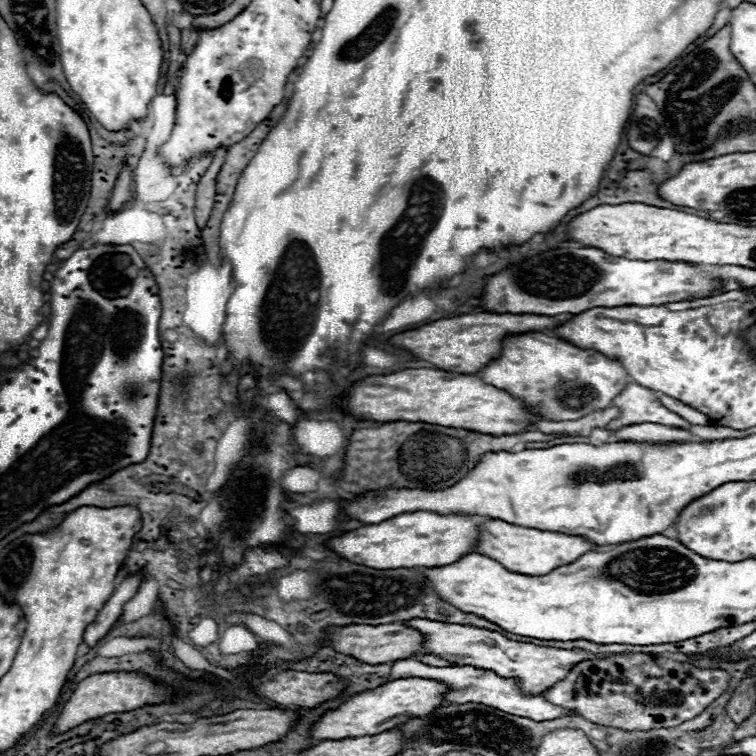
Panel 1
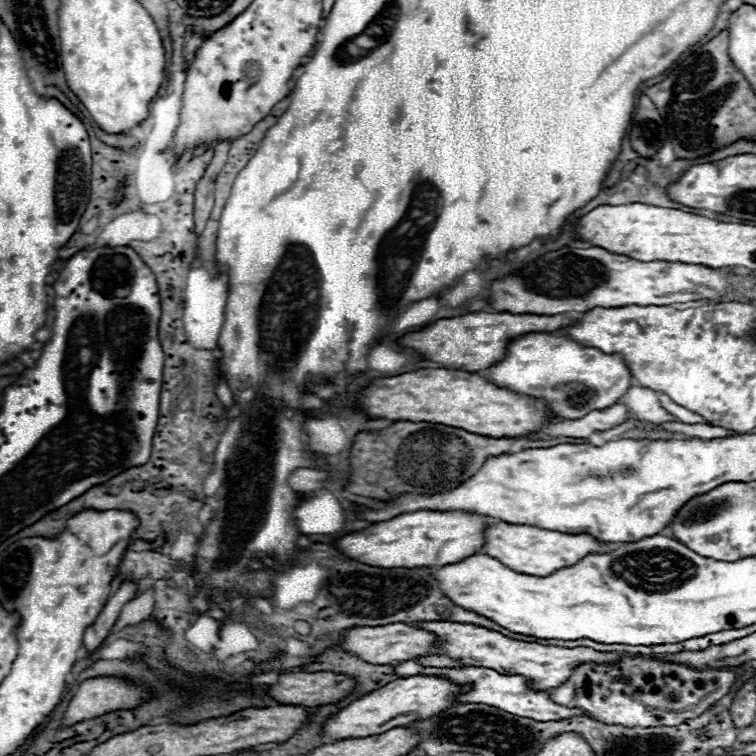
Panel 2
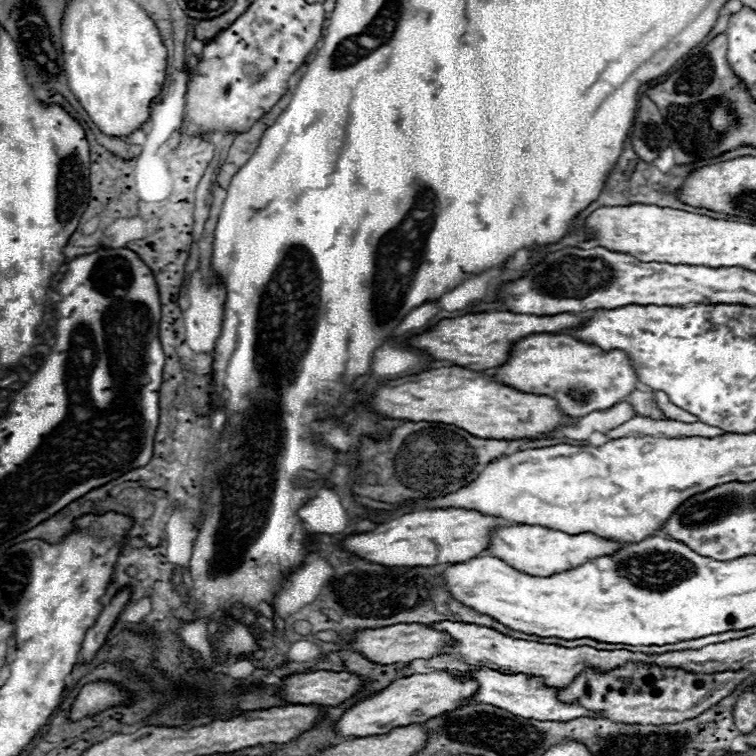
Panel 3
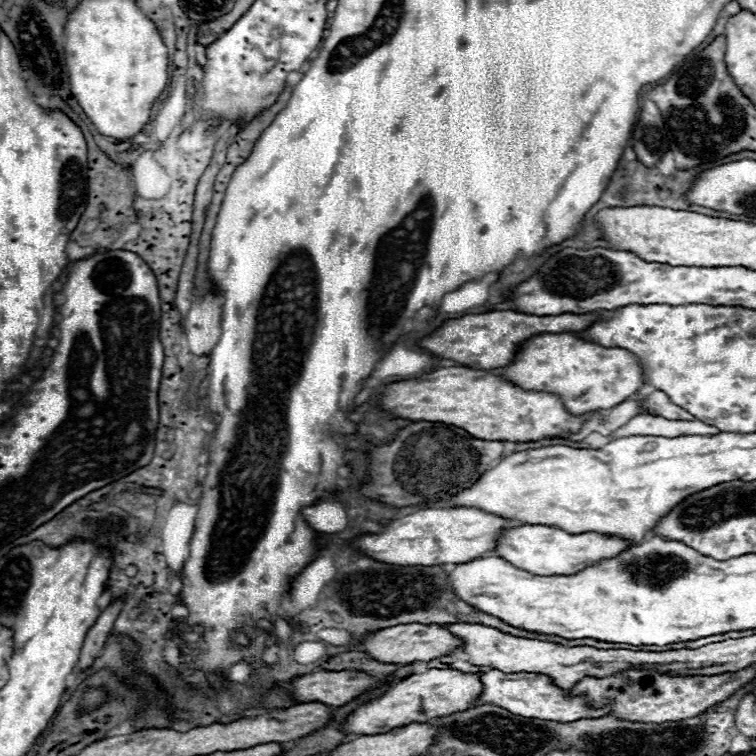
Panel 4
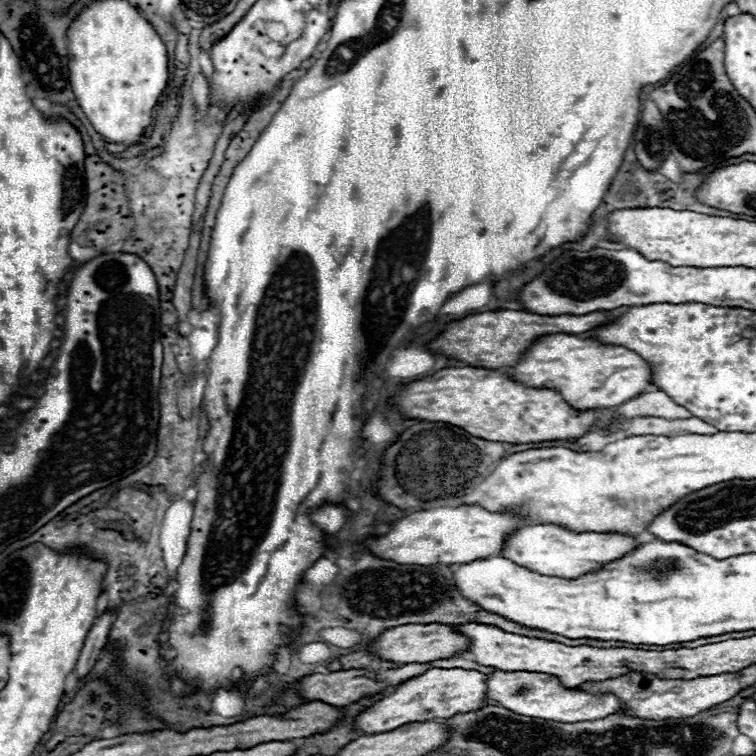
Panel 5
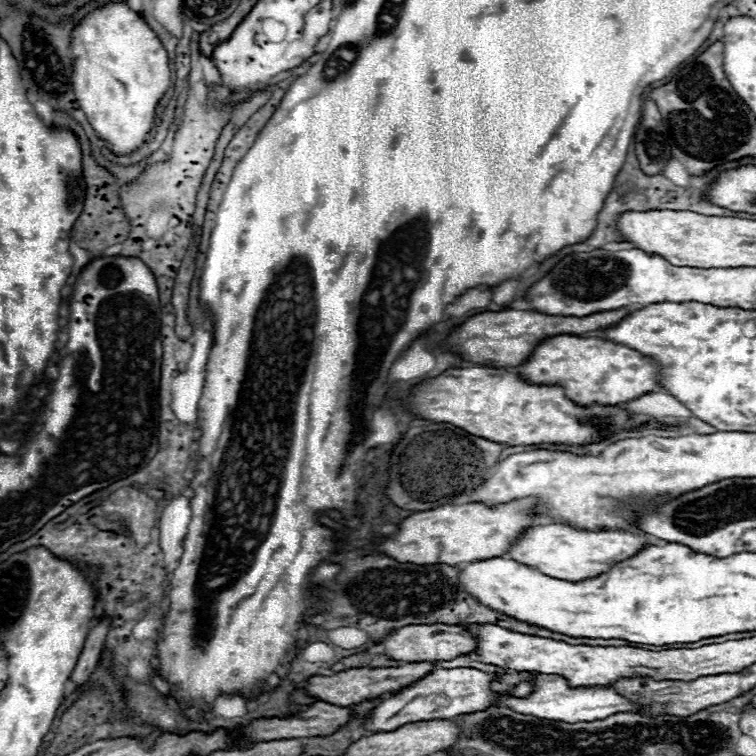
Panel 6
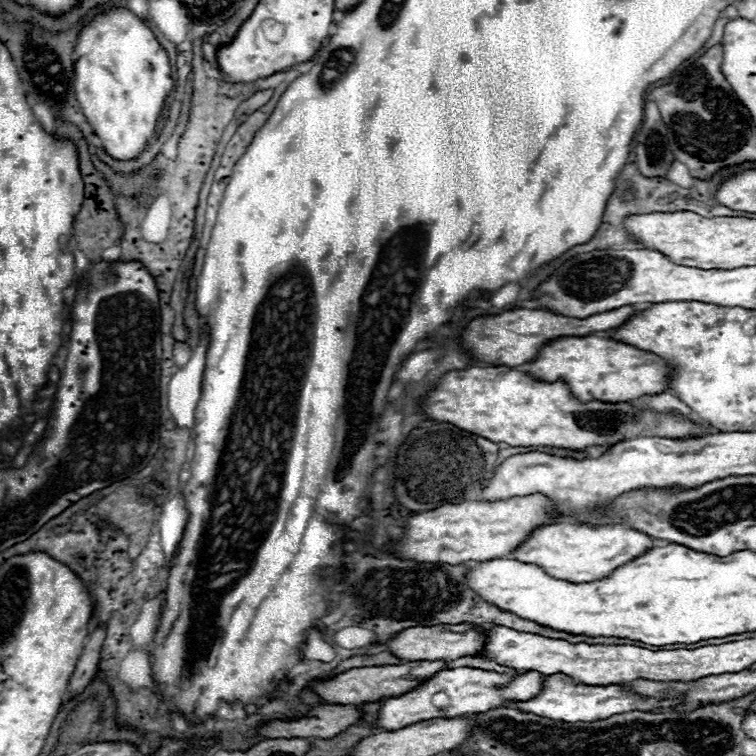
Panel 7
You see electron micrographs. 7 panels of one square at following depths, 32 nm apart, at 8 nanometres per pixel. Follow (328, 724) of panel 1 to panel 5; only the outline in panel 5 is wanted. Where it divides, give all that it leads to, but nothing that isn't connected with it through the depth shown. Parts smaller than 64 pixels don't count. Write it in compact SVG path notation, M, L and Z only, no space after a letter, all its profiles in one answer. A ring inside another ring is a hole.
M432 668L420 676L410 678L408 682L398 684L388 696L364 708L354 718L354 728L366 734L380 734L380 730L394 730L396 726L402 726L408 722L450 718L452 714L458 714L458 712L478 710L480 706L484 706L484 690L486 690L484 678L486 676L482 672L474 672L474 670Z

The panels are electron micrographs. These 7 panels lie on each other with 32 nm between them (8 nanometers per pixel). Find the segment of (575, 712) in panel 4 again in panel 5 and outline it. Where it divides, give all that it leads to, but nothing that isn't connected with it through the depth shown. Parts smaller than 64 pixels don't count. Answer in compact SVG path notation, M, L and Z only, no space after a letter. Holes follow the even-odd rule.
M494 670L486 678L486 700L494 702L506 710L512 710L514 714L530 716L530 718L542 718L542 720L554 720L554 722L580 722L580 720L598 720L614 714L618 710L618 698L612 698L612 694L592 698L590 694L576 692L570 688L560 686L556 678L548 674L536 674L536 672L500 672Z

